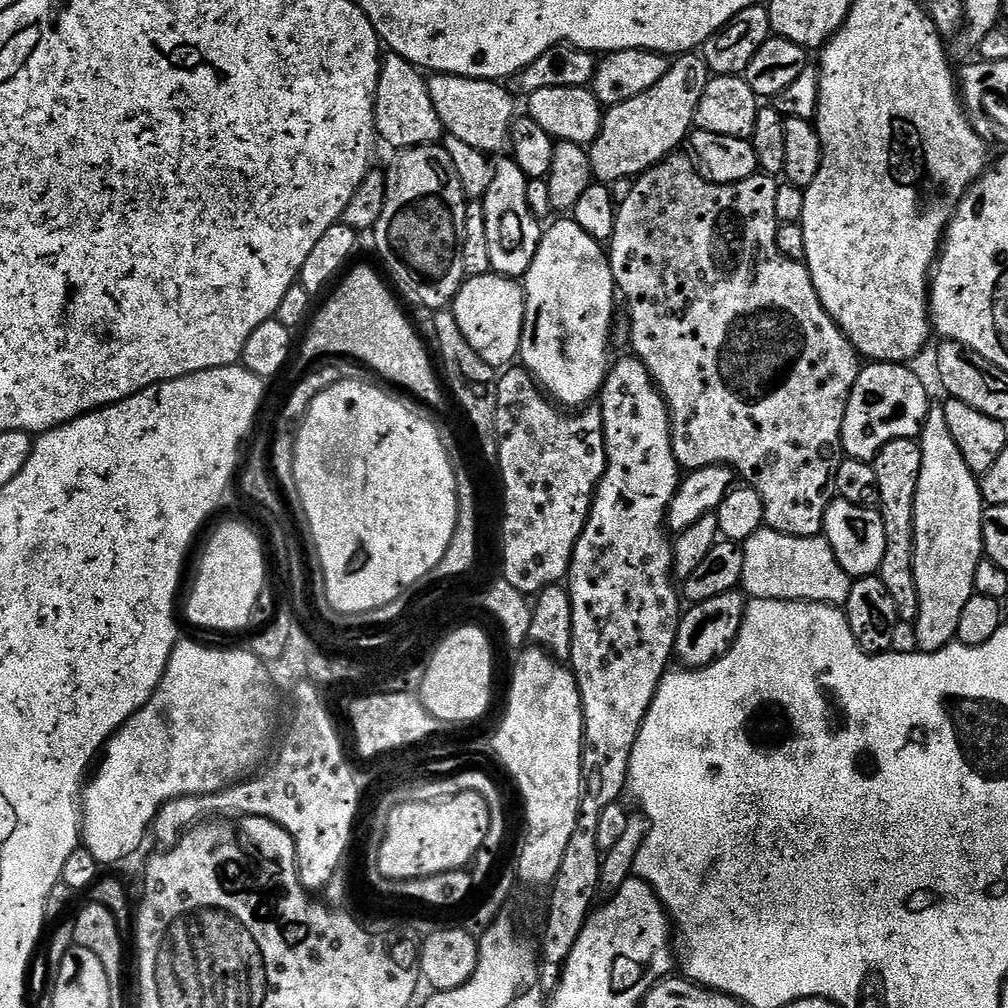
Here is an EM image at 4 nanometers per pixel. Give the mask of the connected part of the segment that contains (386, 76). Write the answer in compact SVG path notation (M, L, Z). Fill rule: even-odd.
M388 54L381 59L378 90L376 91L376 135L395 150L434 144L441 139L444 127L430 100L425 73L406 58Z

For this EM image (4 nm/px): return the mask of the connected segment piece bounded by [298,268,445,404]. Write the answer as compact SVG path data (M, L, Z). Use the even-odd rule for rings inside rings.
M356 268L335 285L336 293L321 306L317 316L315 313L311 317L307 325L308 337L301 348L299 345L298 356L304 360L317 359L316 361L321 358L351 358L361 365L364 363L366 367L373 368L390 383L413 392L418 399L425 400L428 404L440 404L445 392L441 377L438 372L436 377L432 360L428 357L419 334L404 317L404 312L400 309L401 301L394 295L385 277L377 272L372 268Z

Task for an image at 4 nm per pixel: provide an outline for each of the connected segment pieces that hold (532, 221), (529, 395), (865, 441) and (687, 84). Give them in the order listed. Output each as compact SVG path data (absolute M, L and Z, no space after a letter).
M500 158L495 161L494 182L490 182L490 190L486 190L483 199L484 213L486 214L486 242L490 242L490 266L495 275L523 278L530 270L530 262L534 262L534 254L538 254L542 224L530 210L530 202L526 198L528 182L528 175L517 166L515 160Z
M523 366L509 367L497 379L496 385L498 386L496 438L498 441L498 461L500 460L500 480L504 483L504 572L502 572L502 579L510 582L510 585L520 592L538 594L543 588L549 588L551 584L560 584L567 577L572 565L574 546L588 521L588 515L592 509L592 499L596 496L596 487L599 486L602 474L606 470L606 442L604 441L602 414L599 407L596 406L585 407L575 414L569 414L567 411L561 410L549 399L544 389L536 383L536 379Z
M869 363L861 367L842 422L842 452L850 460L875 461L886 442L919 437L930 400L924 384L904 364Z
M680 54L669 63L665 76L630 102L613 104L605 111L600 132L588 148L593 177L599 183L615 185L615 180L631 181L655 164L673 155L680 143L689 139L696 123L698 102L706 94L710 73L703 55Z

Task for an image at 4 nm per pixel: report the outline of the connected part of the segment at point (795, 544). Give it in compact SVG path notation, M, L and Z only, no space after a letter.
M767 526L756 531L743 541L743 574L741 589L744 594L756 602L799 602L827 603L843 606L849 600L853 577L846 574L834 556L833 548L823 535L810 538L798 538L794 535L782 534Z

